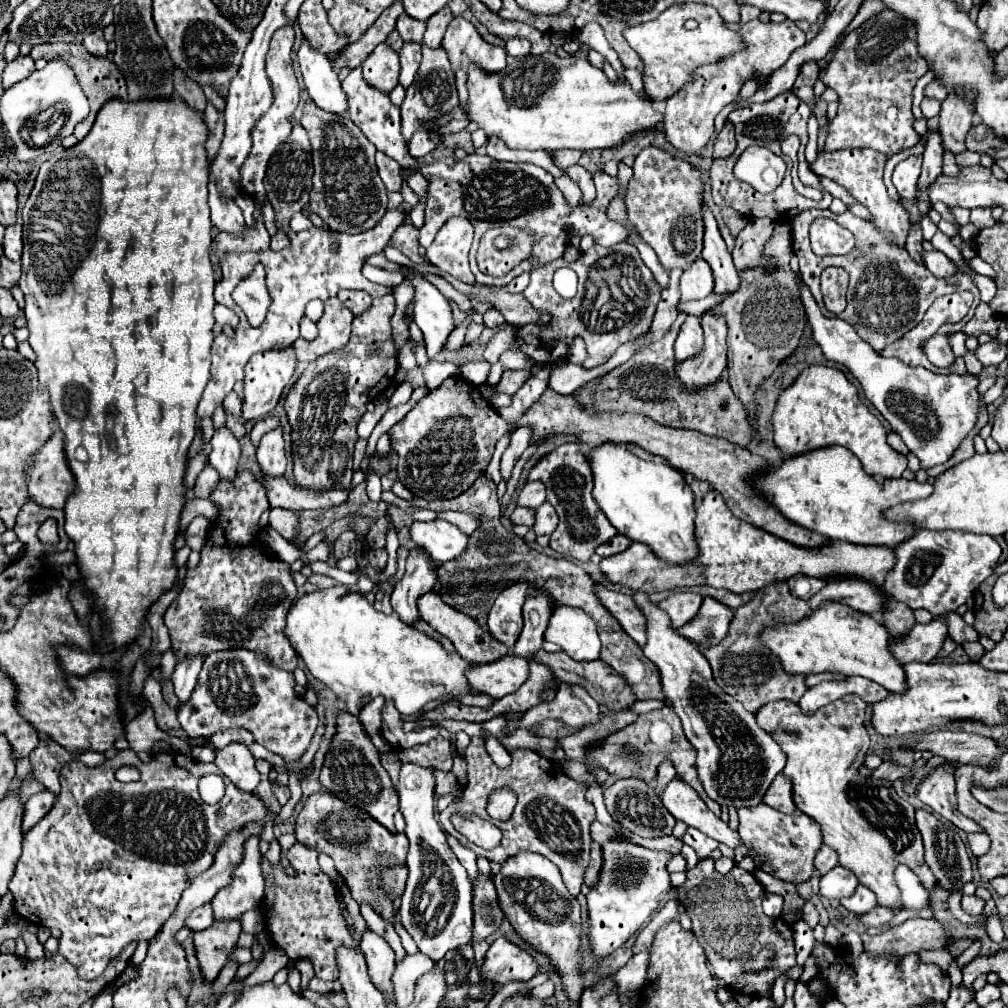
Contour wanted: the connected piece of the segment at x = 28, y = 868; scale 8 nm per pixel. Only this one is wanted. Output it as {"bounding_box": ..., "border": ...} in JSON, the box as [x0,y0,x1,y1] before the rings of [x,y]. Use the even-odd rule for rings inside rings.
{"bounding_box":[10,749,276,981],"border":[[[124,749],[102,767],[94,769],[78,759],[62,769],[62,791],[42,821],[24,833],[22,857],[10,879],[16,913],[36,925],[58,929],[62,933],[58,939],[58,953],[62,953],[86,981],[100,977],[108,963],[118,957],[130,941],[150,941],[150,937],[158,933],[174,913],[184,889],[190,887],[190,879],[198,877],[214,863],[218,847],[234,829],[242,829],[242,825],[250,821],[262,821],[262,825],[266,825],[276,819],[276,813],[266,807],[258,793],[238,789],[228,777],[222,777],[226,783],[222,801],[216,805],[204,803],[198,793],[198,781],[206,773],[222,775],[214,763],[204,765],[174,751],[160,753],[154,755],[150,763],[136,763],[140,781],[134,783],[120,783],[116,779],[114,773],[122,765],[134,767],[134,751]]]}

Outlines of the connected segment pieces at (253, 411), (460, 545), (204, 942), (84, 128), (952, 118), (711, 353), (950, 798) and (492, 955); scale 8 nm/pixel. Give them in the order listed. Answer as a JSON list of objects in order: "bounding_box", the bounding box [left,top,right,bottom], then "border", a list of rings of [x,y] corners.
[{"bounding_box":[242,347,298,421],"border":[[[286,347],[286,349],[268,349],[262,353],[256,353],[254,357],[250,357],[250,361],[246,363],[246,377],[244,377],[244,403],[242,403],[242,415],[246,421],[250,419],[264,419],[268,417],[270,411],[274,411],[274,407],[280,401],[282,389],[288,385],[294,369],[296,369],[298,359],[294,357],[294,347]]]},{"bounding_box":[410,519,468,563],"border":[[[444,519],[414,521],[410,527],[410,539],[428,549],[438,563],[458,557],[466,549],[468,535]]]},{"bounding_box":[194,921,242,981],"border":[[[214,921],[210,929],[194,933],[196,955],[206,981],[214,981],[226,965],[228,955],[234,951],[242,933],[240,921]]]},{"bounding_box":[30,43,128,139],"border":[[[46,43],[46,45],[36,45],[32,47],[30,51],[30,57],[32,59],[46,59],[46,61],[66,61],[70,65],[70,69],[74,69],[74,75],[78,77],[78,83],[82,87],[82,91],[86,93],[88,97],[88,103],[90,103],[90,113],[86,117],[86,121],[80,121],[76,127],[74,127],[74,137],[76,139],[84,139],[96,119],[96,113],[100,111],[100,107],[108,101],[108,99],[114,99],[114,97],[122,97],[122,99],[128,99],[128,93],[126,93],[126,81],[124,81],[124,75],[120,73],[118,65],[114,61],[110,61],[108,57],[98,57],[98,55],[92,55],[82,43]]]},{"bounding_box":[938,93,972,155],"border":[[[950,93],[942,101],[938,131],[942,135],[942,149],[952,155],[966,151],[966,133],[972,127],[972,105],[958,93]]]},{"bounding_box":[676,313,726,389],"border":[[[702,313],[700,317],[704,329],[704,347],[698,357],[682,361],[676,365],[676,375],[690,389],[700,389],[708,383],[714,383],[726,369],[726,321],[718,313]]]},{"bounding_box":[916,763,982,831],"border":[[[950,763],[938,765],[934,771],[930,771],[916,787],[916,799],[954,823],[956,827],[970,831],[982,831],[972,819],[964,817],[956,811],[956,785],[954,785],[954,767]]]},{"bounding_box":[482,937,538,985],"border":[[[498,937],[484,955],[482,975],[494,985],[508,985],[512,981],[528,981],[538,973],[538,965],[528,951],[516,947],[504,937]]]}]

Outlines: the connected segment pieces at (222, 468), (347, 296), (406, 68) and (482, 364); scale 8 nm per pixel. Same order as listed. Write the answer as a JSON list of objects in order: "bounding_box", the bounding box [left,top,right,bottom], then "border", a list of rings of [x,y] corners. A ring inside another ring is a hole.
[{"bounding_box":[208,427,240,479],"border":[[[222,427],[212,437],[212,453],[208,455],[210,465],[220,473],[222,479],[234,479],[240,465],[240,443],[234,435]]]},{"bounding_box":[338,289,372,313],"border":[[[342,289],[342,293],[338,293],[338,299],[344,301],[344,305],[352,313],[364,313],[370,307],[370,303],[372,303],[372,297],[368,293],[362,293],[362,291],[346,291],[346,289]]]},{"bounding_box":[400,41,420,89],"border":[[[406,41],[400,47],[400,63],[402,63],[402,71],[400,71],[400,83],[404,85],[404,89],[414,81],[414,75],[418,71],[420,65],[420,43],[416,41]]]},{"bounding_box":[458,359,490,385],"border":[[[482,359],[482,361],[470,361],[470,363],[462,365],[458,375],[472,385],[482,385],[482,381],[486,381],[486,377],[488,377],[488,371],[490,371],[490,363]]]}]

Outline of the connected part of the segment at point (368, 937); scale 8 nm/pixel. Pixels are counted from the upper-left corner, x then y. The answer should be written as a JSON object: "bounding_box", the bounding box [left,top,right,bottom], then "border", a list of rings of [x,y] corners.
{"bounding_box":[360,929,396,997],"border":[[[368,929],[360,941],[360,949],[366,955],[368,973],[370,973],[372,983],[380,989],[380,993],[392,997],[394,995],[392,975],[396,969],[392,947],[380,935]]]}

